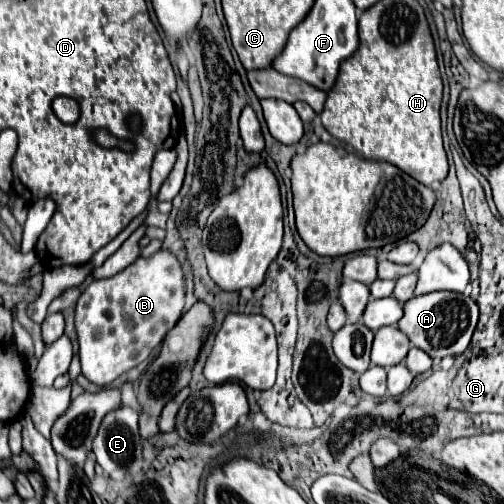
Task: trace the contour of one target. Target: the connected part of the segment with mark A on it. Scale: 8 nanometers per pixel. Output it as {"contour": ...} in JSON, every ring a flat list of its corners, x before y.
{"contour":[[433,291,421,297,413,297,403,305,399,329,415,347,423,349,431,359,443,359,447,355,461,355,467,349,477,327,477,319,479,307,471,297,453,291]]}

